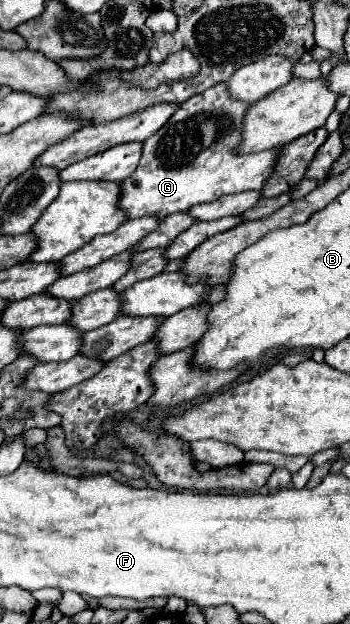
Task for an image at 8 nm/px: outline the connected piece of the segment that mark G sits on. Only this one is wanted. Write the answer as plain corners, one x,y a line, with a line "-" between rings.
218,83
180,103
172,121
162,125
158,133
144,141
142,159
136,171
122,181
118,205
126,217
136,219
152,215
162,219
172,213
188,211
198,203
216,201
222,195
234,195
248,189
260,191
272,173
278,149
252,155
232,153
232,149
240,143
242,117
248,107
248,103
234,101
224,83

